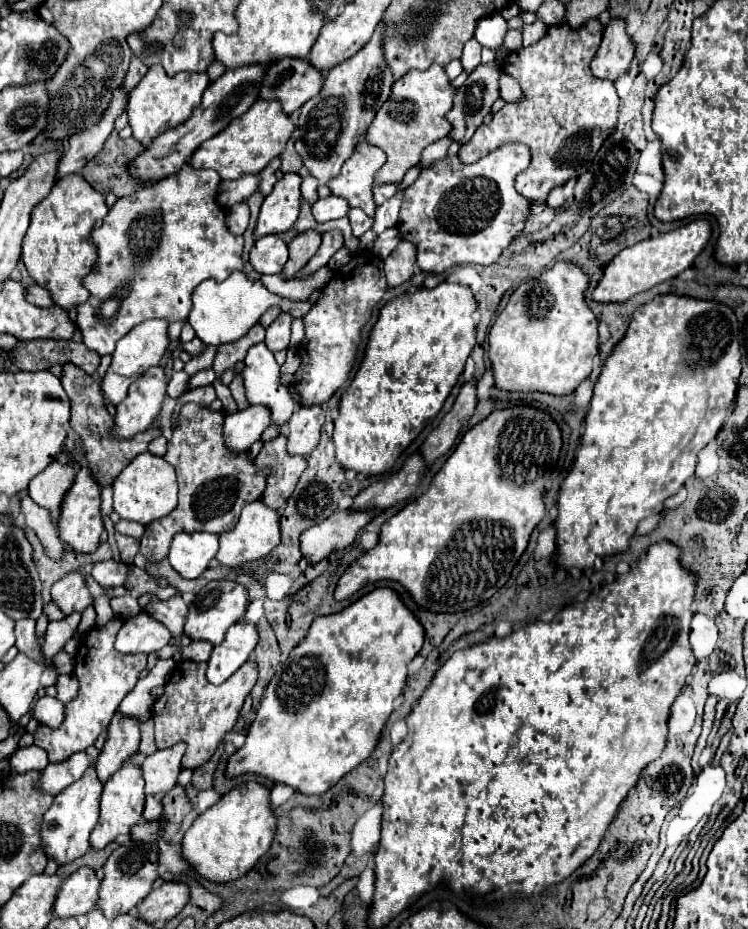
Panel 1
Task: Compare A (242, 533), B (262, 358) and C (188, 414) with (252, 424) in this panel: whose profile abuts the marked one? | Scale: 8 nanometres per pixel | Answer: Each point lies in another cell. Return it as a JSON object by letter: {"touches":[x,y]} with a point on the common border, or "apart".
{"A":"apart","B":{"touches":[265,407]},"C":{"touches":[224,439]}}

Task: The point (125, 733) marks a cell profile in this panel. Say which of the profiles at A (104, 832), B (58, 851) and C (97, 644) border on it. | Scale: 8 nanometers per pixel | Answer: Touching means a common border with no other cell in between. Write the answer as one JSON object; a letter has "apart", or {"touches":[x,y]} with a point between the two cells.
{"A":{"touches":[118,769]},"B":{"touches":[97,774]},"C":{"touches":[110,721]}}

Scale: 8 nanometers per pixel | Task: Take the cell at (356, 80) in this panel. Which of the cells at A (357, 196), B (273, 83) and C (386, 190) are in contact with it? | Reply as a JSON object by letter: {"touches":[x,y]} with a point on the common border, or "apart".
{"A":{"touches":[344,162]},"B":{"touches":[316,95]},"C":"apart"}

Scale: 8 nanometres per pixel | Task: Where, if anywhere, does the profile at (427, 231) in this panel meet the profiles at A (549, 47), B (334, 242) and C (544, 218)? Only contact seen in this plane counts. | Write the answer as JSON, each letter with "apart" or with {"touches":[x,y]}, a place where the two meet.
{"A":{"touches":[517,174]},"B":"apart","C":{"touches":[526,217]}}

